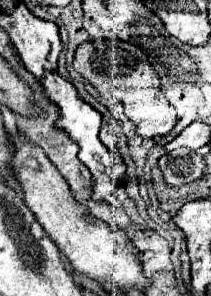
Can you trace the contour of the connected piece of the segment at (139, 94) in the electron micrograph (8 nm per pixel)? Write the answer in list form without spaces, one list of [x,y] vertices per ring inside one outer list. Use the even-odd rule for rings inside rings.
[[[88,41],[76,49],[74,69],[90,81],[100,95],[120,97],[126,117],[136,123],[136,133],[140,137],[164,137],[176,125],[176,111],[166,101],[160,77],[148,63],[148,57],[134,45],[124,41]]]

